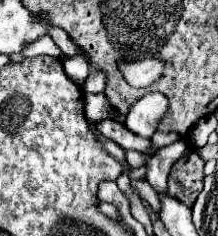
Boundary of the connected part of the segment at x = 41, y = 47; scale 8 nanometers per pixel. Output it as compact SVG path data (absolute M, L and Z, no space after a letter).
M43 36L36 40L36 42L32 42L28 48L23 49L22 54L26 56L26 58L38 56L38 54L50 54L50 56L56 56L56 58L62 56L60 48L56 46L56 42L54 42L50 36Z

